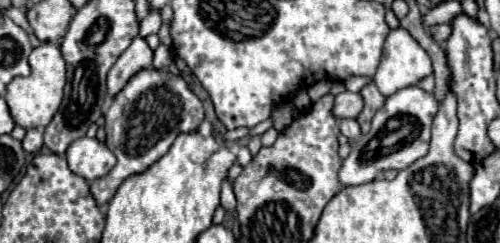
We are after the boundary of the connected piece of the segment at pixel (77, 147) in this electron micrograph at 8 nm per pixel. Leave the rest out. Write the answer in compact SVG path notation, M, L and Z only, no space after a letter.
M90 137L80 139L80 143L72 143L66 155L70 171L84 177L88 183L108 175L116 165L116 157L112 155L112 151L98 139Z

